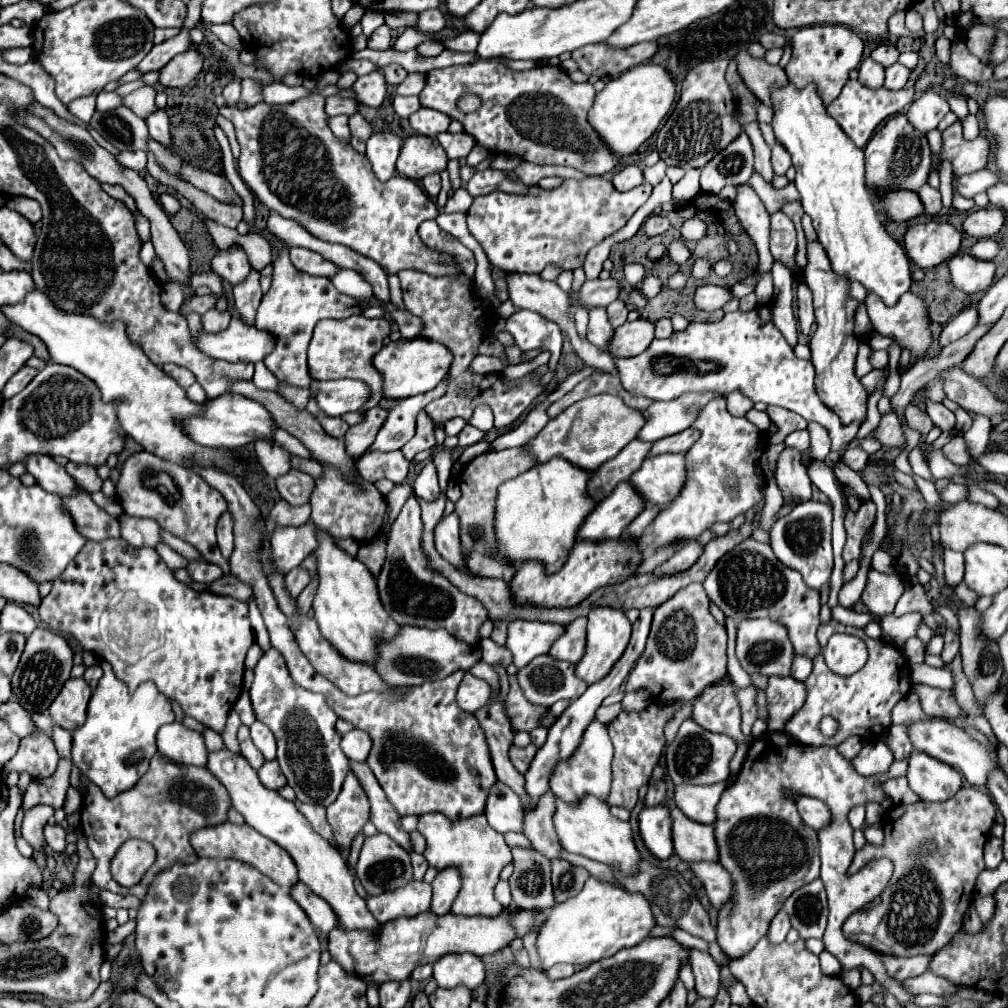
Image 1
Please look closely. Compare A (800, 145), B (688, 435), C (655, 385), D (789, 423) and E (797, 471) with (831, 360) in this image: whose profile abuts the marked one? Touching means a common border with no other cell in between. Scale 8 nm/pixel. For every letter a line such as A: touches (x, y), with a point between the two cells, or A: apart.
A: touches (831, 262)
B: apart
C: touches (824, 403)
D: apart
E: apart

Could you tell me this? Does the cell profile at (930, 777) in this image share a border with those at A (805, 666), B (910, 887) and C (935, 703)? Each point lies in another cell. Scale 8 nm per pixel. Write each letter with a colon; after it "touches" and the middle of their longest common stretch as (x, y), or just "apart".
A: apart
B: touches (945, 800)
C: apart

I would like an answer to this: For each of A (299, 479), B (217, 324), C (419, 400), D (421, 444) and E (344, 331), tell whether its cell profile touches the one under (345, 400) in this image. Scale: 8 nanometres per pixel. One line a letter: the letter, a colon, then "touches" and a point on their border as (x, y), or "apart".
A: apart
B: apart
C: apart
D: apart
E: touches (350, 378)

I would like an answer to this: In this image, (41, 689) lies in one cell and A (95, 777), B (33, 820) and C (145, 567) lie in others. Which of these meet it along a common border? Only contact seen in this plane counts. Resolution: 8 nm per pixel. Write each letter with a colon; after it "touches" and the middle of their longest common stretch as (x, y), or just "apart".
A: apart
B: apart
C: touches (54, 631)

